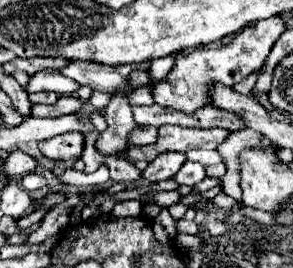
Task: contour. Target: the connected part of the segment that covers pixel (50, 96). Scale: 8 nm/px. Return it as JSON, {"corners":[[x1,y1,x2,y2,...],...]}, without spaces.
{"corners":[[32,92,30,102,32,104,54,104,58,100,58,94,54,92]]}

